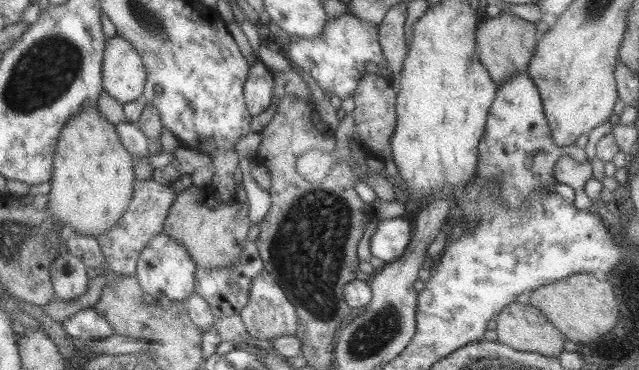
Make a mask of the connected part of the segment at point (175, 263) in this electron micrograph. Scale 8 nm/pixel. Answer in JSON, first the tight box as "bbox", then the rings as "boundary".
{"bbox":[134,232,196,302],"boundary":[[[160,232],[152,237],[140,251],[134,277],[143,293],[162,300],[184,302],[194,293],[194,272],[196,269],[195,263],[185,248],[171,239],[169,235]]]}

